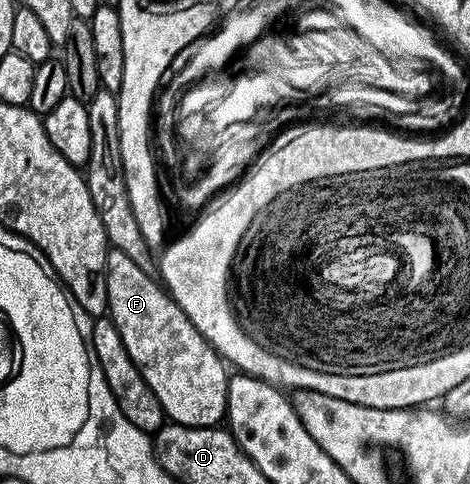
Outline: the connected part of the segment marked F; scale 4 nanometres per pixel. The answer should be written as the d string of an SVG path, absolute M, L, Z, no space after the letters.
M111 248L107 254L107 312L117 326L117 334L121 334L121 342L125 342L125 350L129 350L129 358L133 358L133 366L141 370L141 378L149 382L149 390L157 394L157 402L161 402L163 415L170 423L213 428L226 417L229 368L223 357L201 335L197 326L189 322L185 310L177 306L162 283L155 276L145 274L129 254L116 248Z

